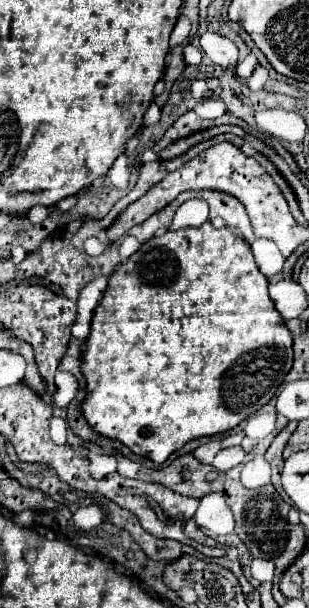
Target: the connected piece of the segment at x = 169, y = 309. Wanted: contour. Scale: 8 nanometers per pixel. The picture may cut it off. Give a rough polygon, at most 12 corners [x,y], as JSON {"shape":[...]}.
{"shape":[[153,236],[93,312],[81,414],[163,464],[275,396],[241,236]]}

